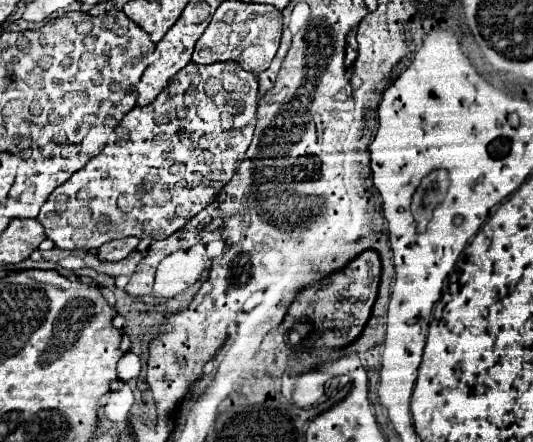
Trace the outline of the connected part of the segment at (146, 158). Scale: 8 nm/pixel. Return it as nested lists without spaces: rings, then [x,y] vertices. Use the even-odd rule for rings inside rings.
[[[190,62],[170,78],[168,86],[152,104],[130,110],[114,130],[114,136],[120,138],[120,146],[116,140],[110,140],[102,154],[94,156],[68,182],[58,186],[42,206],[38,222],[44,226],[46,238],[50,238],[60,250],[84,252],[126,236],[164,240],[212,204],[242,162],[256,126],[258,80],[254,74],[236,70],[238,66],[234,62],[212,66]],[[202,136],[206,136],[206,150],[198,148]]]

